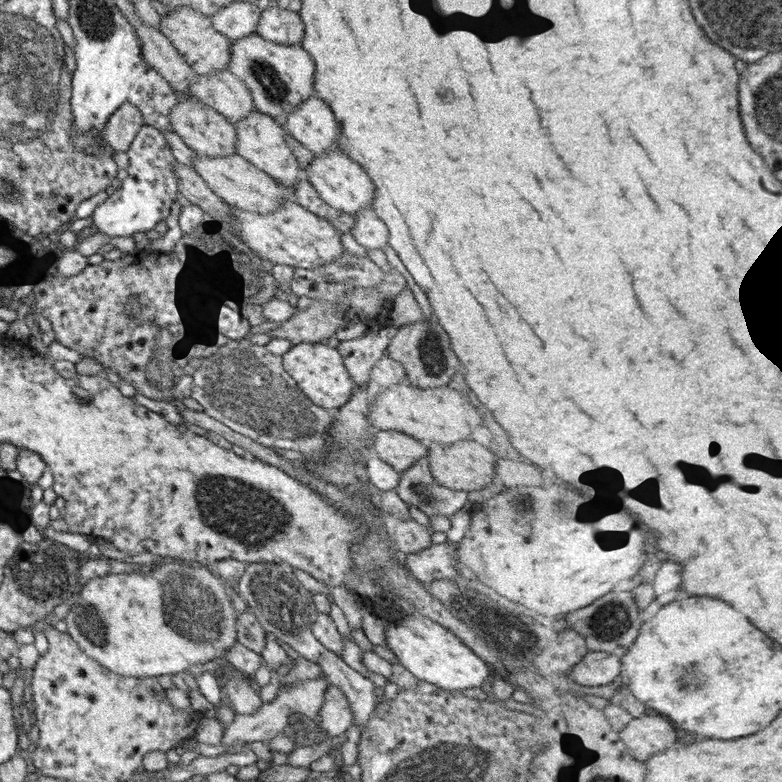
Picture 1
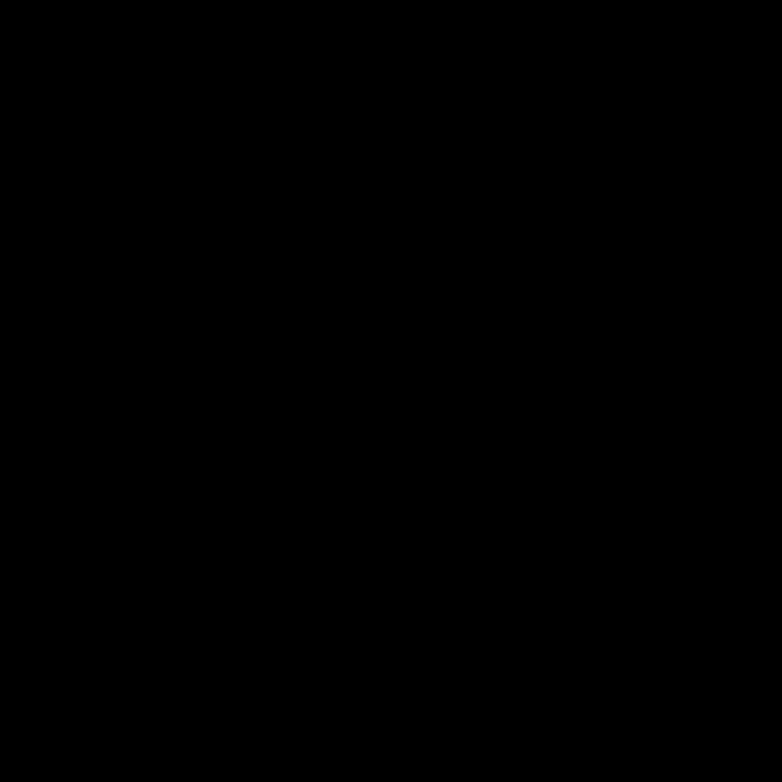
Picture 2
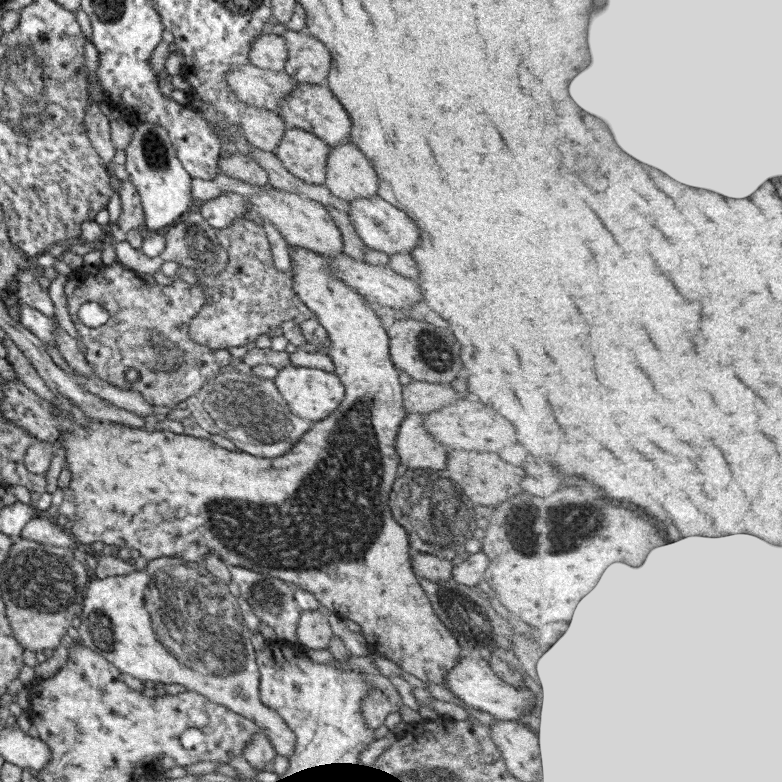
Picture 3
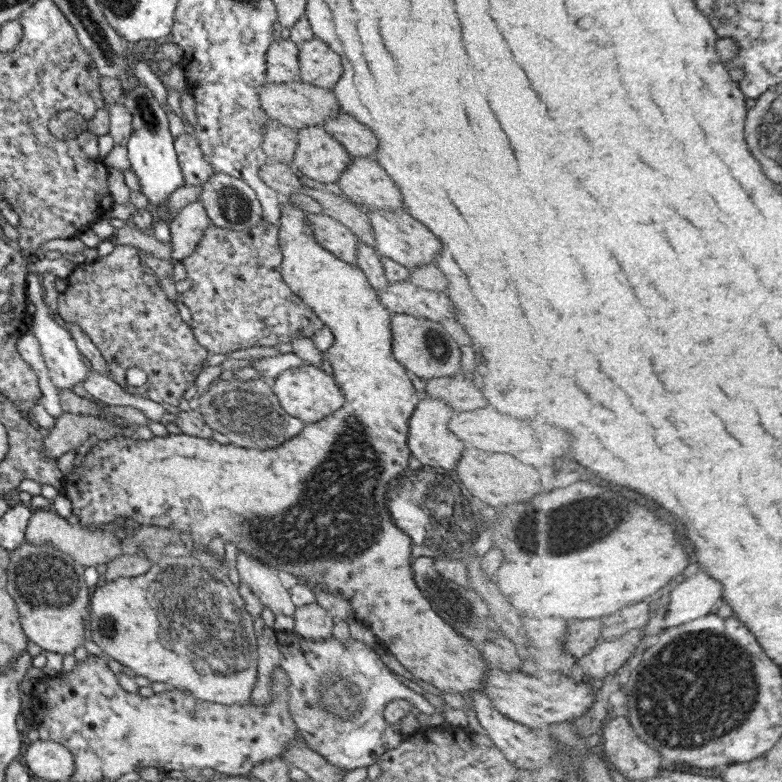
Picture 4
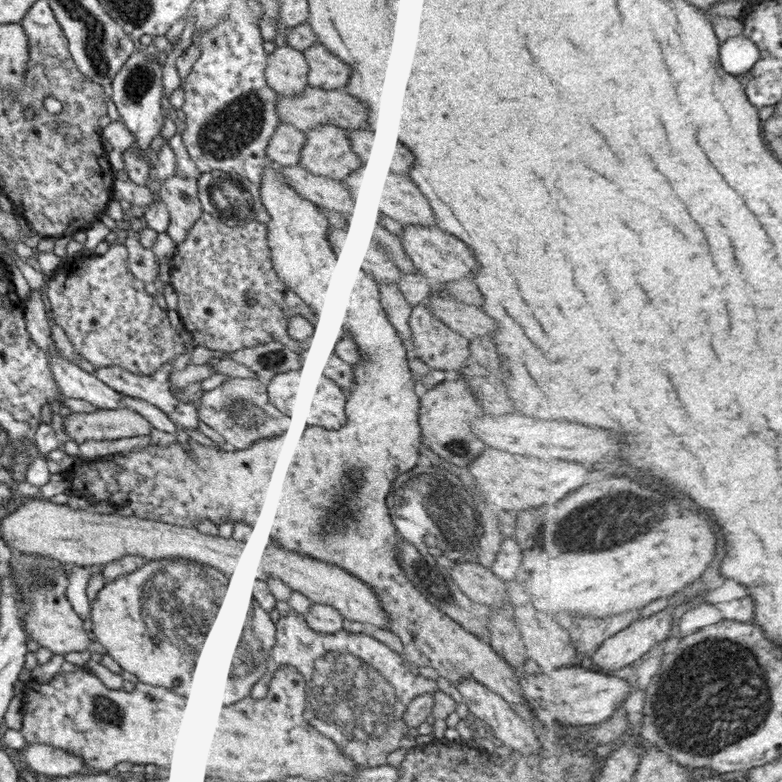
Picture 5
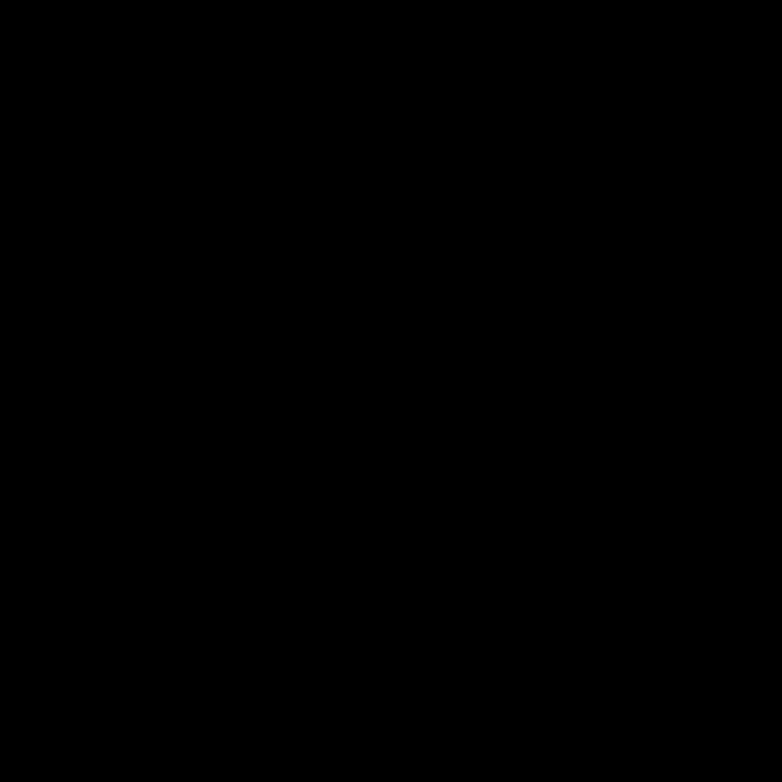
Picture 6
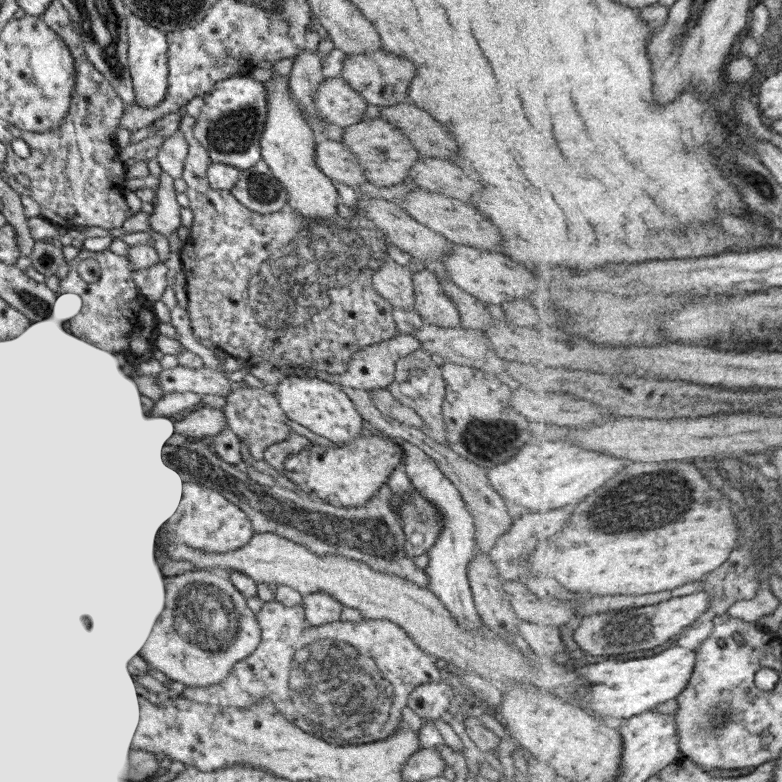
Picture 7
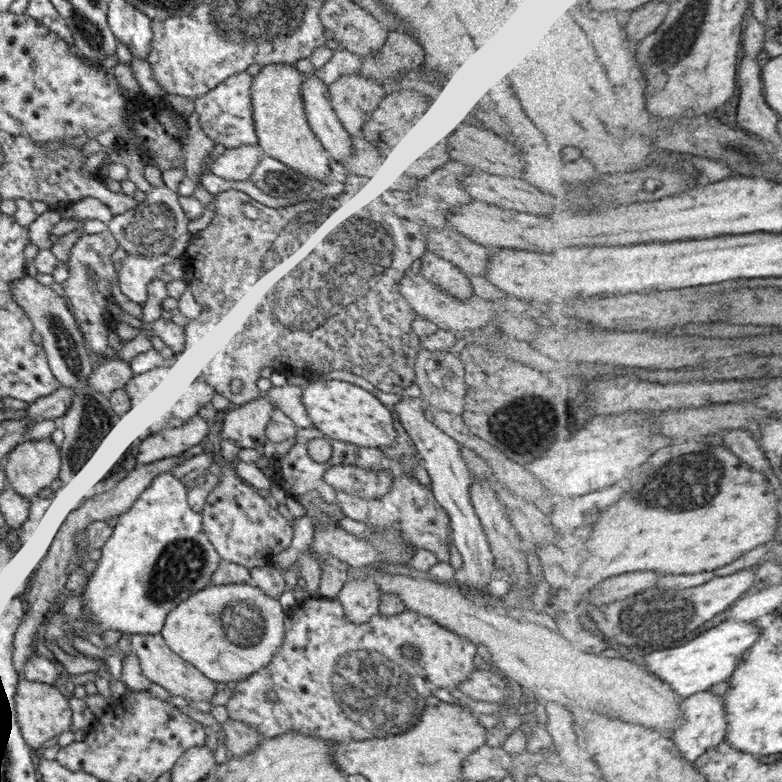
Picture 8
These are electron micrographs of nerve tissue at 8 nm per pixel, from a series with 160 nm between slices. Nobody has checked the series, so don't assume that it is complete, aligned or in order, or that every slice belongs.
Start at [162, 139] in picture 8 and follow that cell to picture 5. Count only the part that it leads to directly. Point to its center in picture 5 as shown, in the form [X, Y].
[4, 48]

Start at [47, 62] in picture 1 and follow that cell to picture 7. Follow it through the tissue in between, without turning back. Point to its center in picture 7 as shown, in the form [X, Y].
[74, 174]

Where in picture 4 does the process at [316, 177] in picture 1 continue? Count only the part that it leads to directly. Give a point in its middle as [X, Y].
[398, 237]

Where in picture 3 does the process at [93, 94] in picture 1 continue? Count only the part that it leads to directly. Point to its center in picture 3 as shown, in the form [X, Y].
[124, 26]

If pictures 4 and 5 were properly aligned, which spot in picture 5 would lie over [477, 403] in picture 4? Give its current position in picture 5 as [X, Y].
[481, 404]

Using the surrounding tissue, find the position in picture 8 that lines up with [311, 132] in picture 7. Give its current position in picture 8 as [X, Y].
[309, 125]

